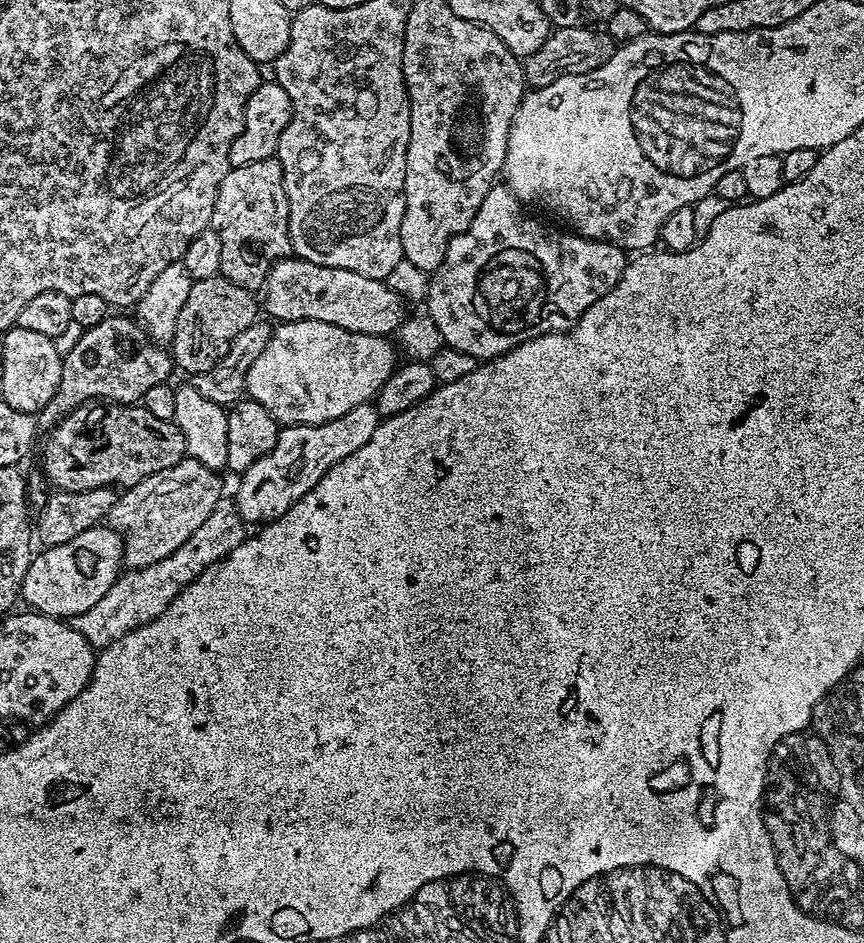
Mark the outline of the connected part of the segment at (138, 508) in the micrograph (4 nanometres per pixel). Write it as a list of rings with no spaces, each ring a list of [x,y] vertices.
[[[185,456],[169,470],[160,470],[125,489],[107,518],[124,539],[124,564],[132,570],[145,568],[169,557],[206,522],[223,499],[221,476],[215,469]]]

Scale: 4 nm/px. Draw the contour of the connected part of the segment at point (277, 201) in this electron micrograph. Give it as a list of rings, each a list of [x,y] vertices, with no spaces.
[[[275,156],[258,162],[246,162],[246,166],[229,168],[226,178],[222,178],[222,186],[218,186],[211,227],[222,242],[219,275],[250,293],[259,293],[273,264],[293,255],[288,233],[284,175],[280,161]]]

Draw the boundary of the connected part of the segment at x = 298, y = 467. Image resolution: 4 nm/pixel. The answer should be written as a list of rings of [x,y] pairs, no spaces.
[[[375,403],[354,406],[342,418],[334,418],[325,424],[289,424],[281,427],[278,442],[270,454],[258,458],[239,477],[234,503],[240,517],[249,525],[263,526],[282,518],[298,498],[302,498],[331,470],[342,458],[354,454],[370,442],[374,430],[378,430],[381,415]]]

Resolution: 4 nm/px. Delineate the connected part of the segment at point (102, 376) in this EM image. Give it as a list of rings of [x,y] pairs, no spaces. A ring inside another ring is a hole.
[[[109,314],[105,320],[98,322],[98,326],[86,328],[74,348],[62,356],[62,382],[58,382],[54,398],[50,398],[50,402],[46,402],[44,409],[38,413],[38,424],[41,429],[52,429],[62,418],[66,418],[66,414],[70,414],[89,400],[103,400],[113,404],[134,404],[143,401],[150,386],[158,386],[169,379],[168,375],[174,372],[169,349],[155,343],[131,315],[124,315],[128,314]]]

